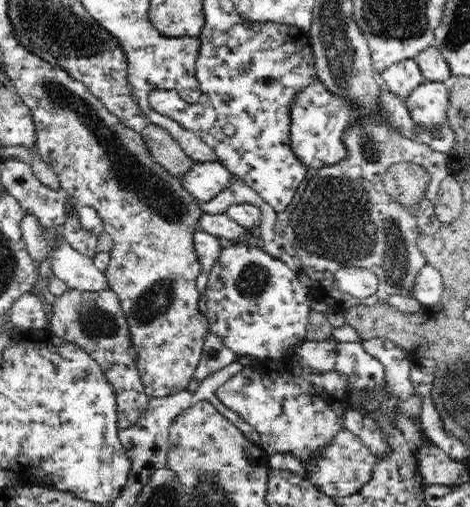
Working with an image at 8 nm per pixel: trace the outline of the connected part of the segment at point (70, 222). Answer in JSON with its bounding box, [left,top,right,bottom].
[63,193,99,258]

